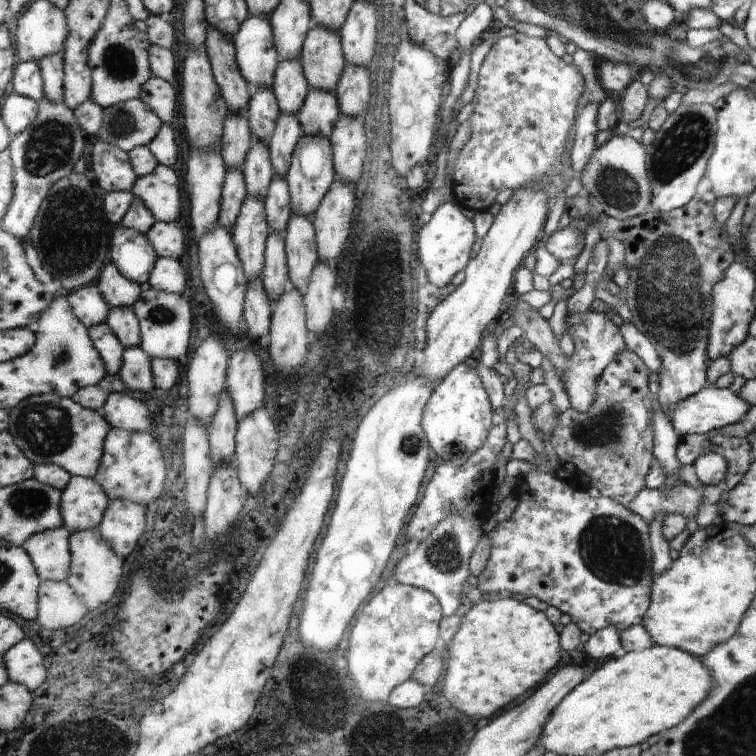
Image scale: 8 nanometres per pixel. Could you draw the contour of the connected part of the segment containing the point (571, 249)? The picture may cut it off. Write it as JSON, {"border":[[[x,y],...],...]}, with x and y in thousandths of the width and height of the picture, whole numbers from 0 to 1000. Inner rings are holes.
{"border":[[[750,299],[737,304],[722,317],[722,331],[735,341],[746,345],[762,341],[772,331],[774,307],[767,307],[762,299]]]}

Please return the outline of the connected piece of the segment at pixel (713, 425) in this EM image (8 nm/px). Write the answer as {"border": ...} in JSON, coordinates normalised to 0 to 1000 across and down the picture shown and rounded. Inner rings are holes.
{"border":[[[930,513],[923,522],[914,524],[913,526],[905,529],[902,534],[894,534],[894,542],[889,545],[888,560],[890,567],[899,575],[905,574],[940,574],[947,571],[948,567],[956,566],[975,558],[979,558],[985,549],[992,544],[992,534],[984,532],[976,519],[970,519],[963,515],[952,513]]]}

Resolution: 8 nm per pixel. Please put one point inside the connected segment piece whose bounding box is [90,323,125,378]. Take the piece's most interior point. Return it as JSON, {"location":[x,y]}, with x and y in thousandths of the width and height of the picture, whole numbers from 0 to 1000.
{"location":[143,455]}

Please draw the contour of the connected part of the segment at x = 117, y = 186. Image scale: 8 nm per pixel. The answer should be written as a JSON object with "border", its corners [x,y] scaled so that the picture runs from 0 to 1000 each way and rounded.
{"border":[[[124,185],[120,230],[139,255],[148,253],[173,254],[183,241],[175,222],[172,204],[152,190]]]}

